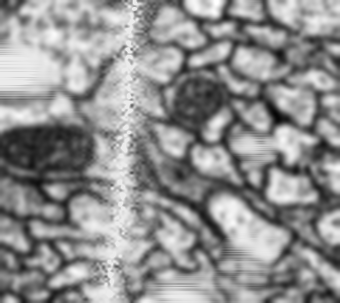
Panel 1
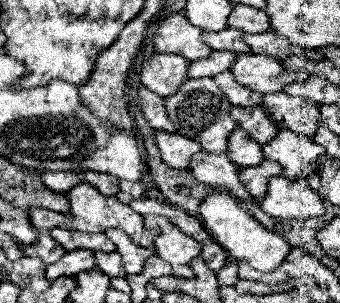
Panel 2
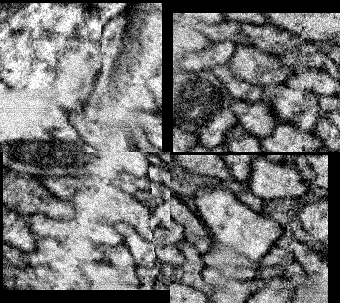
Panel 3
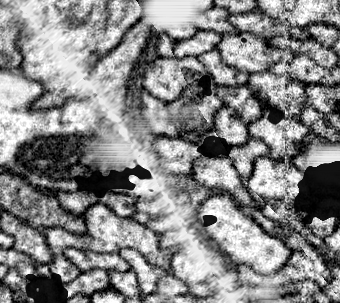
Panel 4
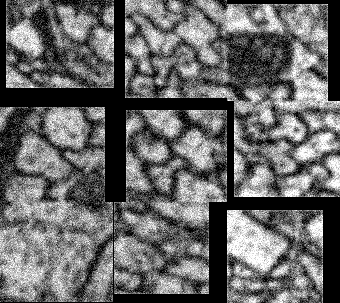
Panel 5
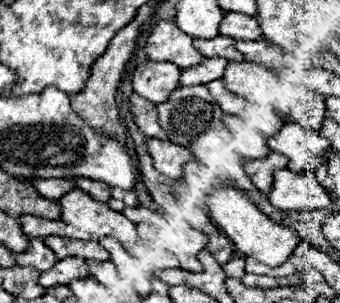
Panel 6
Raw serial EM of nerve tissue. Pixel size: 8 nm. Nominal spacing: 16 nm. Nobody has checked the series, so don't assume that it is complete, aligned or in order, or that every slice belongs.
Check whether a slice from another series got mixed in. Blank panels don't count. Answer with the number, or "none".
none

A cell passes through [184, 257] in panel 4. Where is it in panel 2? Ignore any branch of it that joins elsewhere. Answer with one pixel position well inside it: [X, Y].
[176, 248]

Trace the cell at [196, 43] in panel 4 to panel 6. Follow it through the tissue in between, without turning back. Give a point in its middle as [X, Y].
[211, 68]

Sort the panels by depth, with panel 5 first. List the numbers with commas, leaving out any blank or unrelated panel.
5, 3, 1, 6, 2, 4

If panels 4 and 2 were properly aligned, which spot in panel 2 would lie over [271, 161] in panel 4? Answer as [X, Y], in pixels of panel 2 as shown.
[286, 181]

